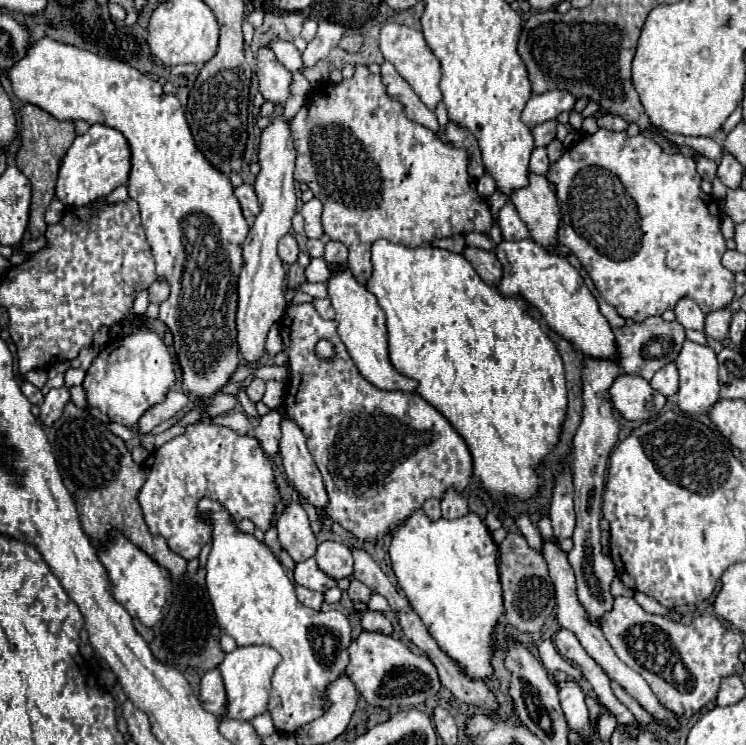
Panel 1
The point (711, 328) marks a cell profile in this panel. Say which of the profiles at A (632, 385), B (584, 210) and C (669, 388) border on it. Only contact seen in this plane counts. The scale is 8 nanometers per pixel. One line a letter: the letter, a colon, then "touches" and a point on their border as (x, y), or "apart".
A: apart
B: touches (715, 310)
C: apart

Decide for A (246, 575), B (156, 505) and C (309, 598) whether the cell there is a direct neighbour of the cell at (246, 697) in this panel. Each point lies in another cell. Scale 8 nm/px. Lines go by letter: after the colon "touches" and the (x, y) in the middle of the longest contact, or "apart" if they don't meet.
A: touches (275, 667)
B: apart
C: apart

